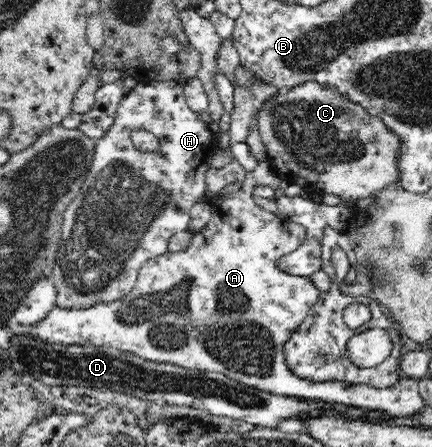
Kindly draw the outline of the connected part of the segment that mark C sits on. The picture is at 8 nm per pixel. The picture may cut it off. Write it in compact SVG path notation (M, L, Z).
M304 82L281 91L257 110L258 130L267 148L267 160L282 179L302 188L314 186L348 203L368 198L378 190L399 182L399 152L402 138L358 102L344 98L335 86Z

